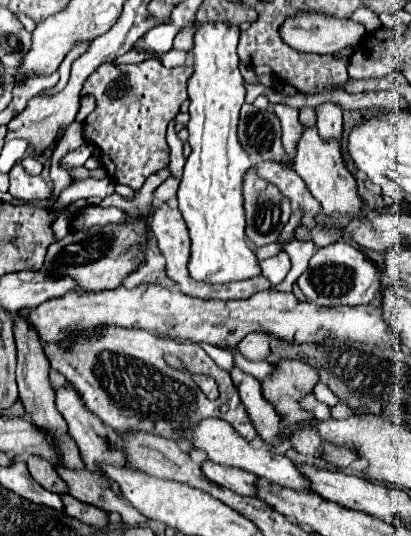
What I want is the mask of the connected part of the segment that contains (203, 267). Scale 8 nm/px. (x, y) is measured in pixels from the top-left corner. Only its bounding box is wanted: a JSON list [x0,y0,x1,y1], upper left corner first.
[178,23,260,283]

